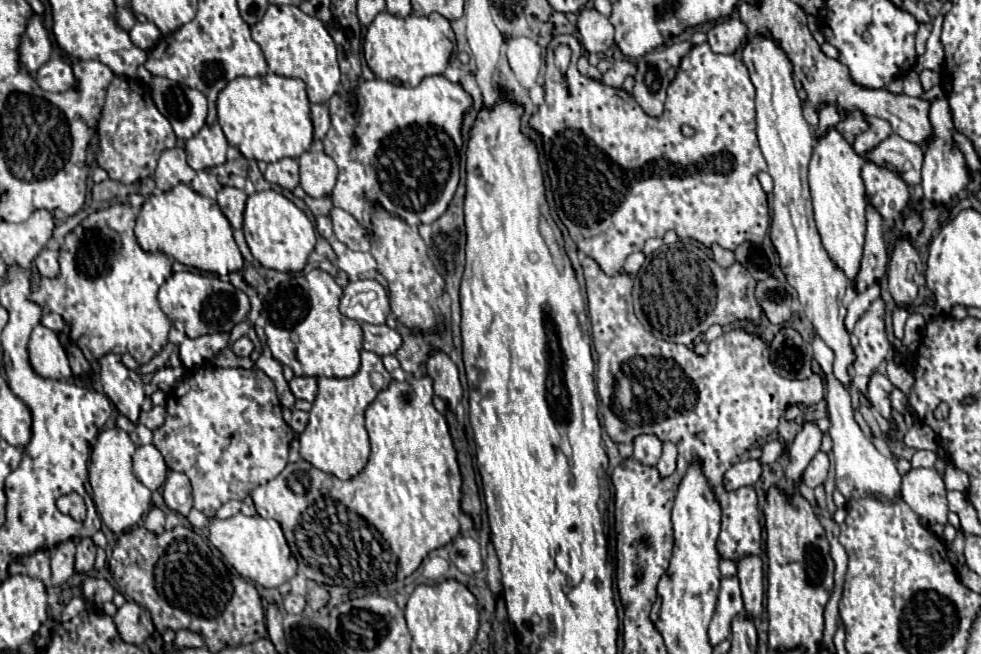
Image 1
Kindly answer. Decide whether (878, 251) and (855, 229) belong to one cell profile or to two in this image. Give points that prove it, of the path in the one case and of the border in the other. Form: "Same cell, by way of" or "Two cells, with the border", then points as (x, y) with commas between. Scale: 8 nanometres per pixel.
Two cells, with the border (855, 290), (855, 279), (859, 274), (867, 230), (865, 217), (866, 196)

